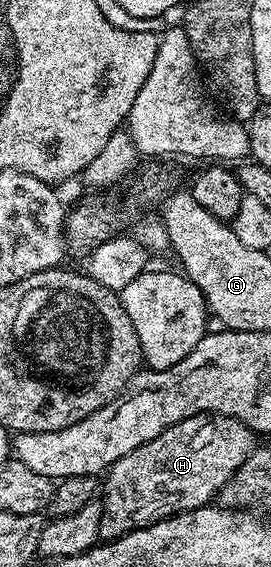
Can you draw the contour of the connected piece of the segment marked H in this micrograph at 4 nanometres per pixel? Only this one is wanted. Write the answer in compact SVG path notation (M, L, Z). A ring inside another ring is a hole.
M198 414L192 418L181 420L177 424L169 426L167 430L161 432L159 436L153 440L146 442L141 448L137 448L133 452L129 452L129 456L118 458L112 465L110 470L106 471L105 479L107 483L102 483L101 486L101 501L103 504L103 515L99 517L99 537L103 540L114 540L125 536L131 530L143 530L147 526L152 526L154 522L160 522L163 518L171 518L174 514L185 514L190 511L196 510L199 506L206 506L216 497L220 486L227 482L234 474L235 469L241 465L243 461L251 454L253 449L253 431L250 426L239 421L238 418L226 418L224 414Z

